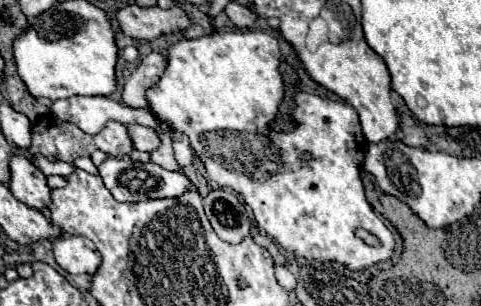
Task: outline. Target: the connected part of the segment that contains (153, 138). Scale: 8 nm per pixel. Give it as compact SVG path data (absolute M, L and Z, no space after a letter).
M141 124L129 126L129 134L131 134L131 140L137 150L153 152L159 146L159 134L149 126L141 126Z

